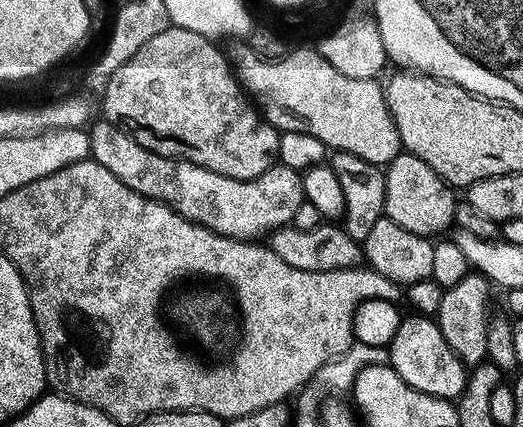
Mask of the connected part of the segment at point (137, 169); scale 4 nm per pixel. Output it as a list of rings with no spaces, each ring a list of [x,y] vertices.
[[[106,119],[97,121],[89,129],[91,157],[101,163],[105,171],[113,171],[125,187],[168,205],[185,219],[212,229],[222,237],[232,237],[238,241],[266,238],[276,229],[290,226],[297,215],[297,207],[301,207],[305,199],[300,170],[276,163],[248,181],[233,179],[229,175],[217,175],[217,171],[209,171],[197,163],[157,155],[141,147],[137,139]]]

